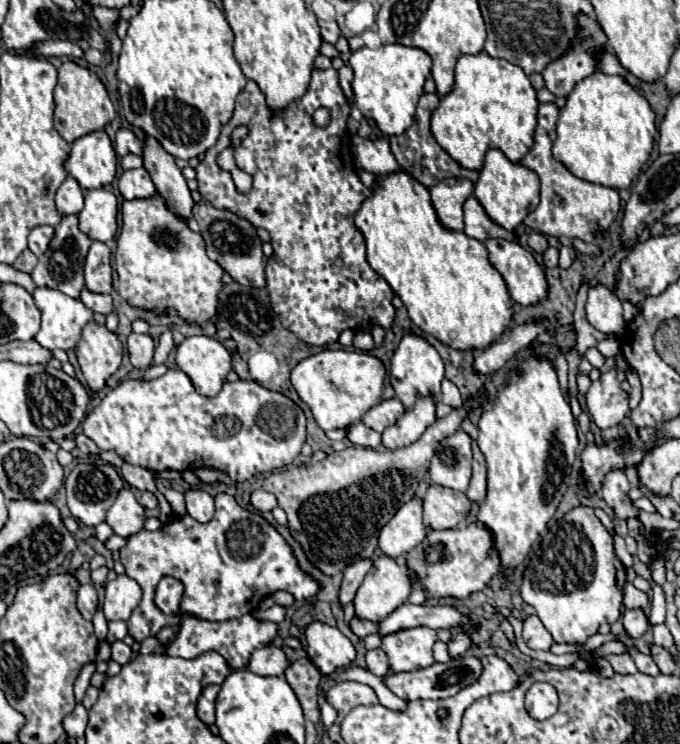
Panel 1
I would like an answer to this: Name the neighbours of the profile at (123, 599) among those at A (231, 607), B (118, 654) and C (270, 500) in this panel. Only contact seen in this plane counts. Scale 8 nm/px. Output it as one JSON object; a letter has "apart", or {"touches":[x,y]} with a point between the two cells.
{"A":{"touches":[141,594]},"B":"apart","C":"apart"}

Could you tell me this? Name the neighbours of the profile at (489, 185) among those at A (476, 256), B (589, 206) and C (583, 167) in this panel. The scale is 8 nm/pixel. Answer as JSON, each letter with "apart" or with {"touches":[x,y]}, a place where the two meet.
{"A":"apart","B":{"touches":[539,188]},"C":"apart"}

